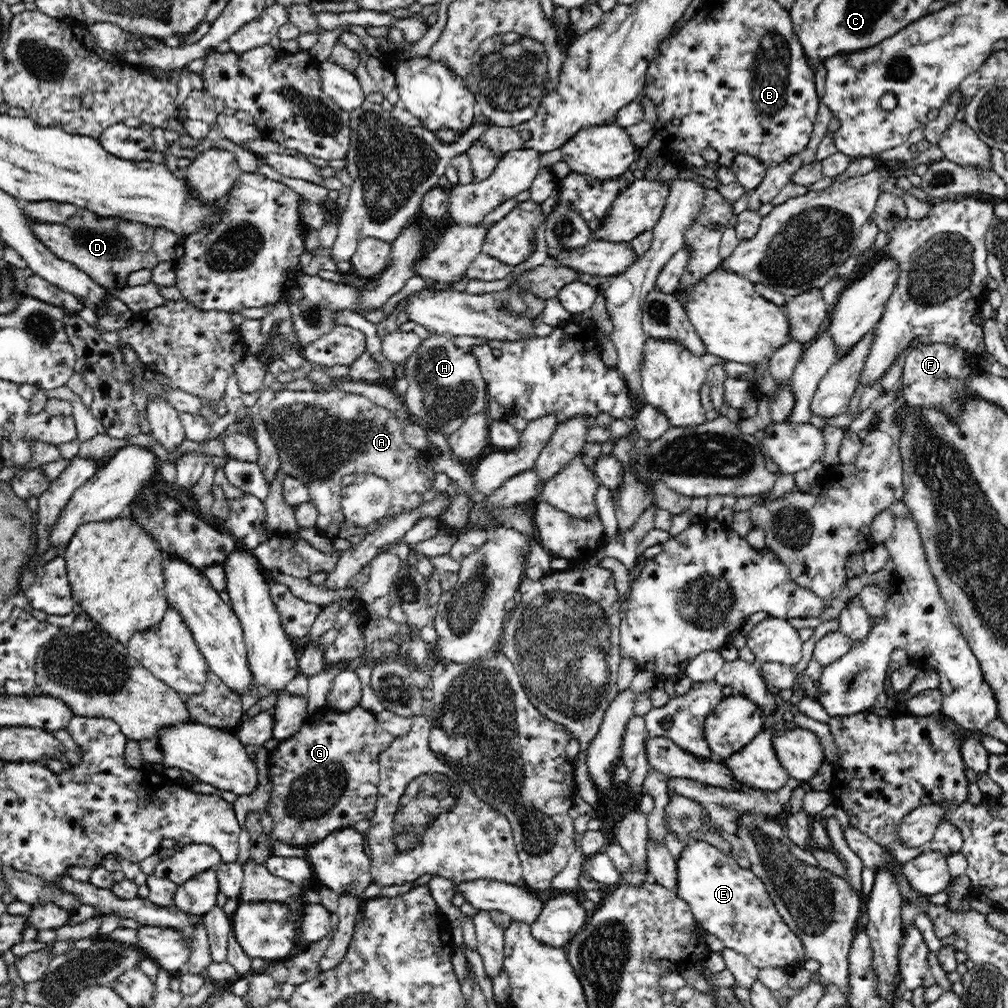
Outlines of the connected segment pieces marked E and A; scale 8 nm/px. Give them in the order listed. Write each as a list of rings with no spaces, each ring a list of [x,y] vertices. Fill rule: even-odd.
[[[706,841],[687,844],[676,859],[678,898],[685,900],[700,928],[706,933],[715,934],[726,949],[734,949],[743,954],[758,969],[774,967],[789,971],[802,970],[810,958],[805,955],[802,941],[782,920],[769,897],[765,884],[750,869],[738,865],[736,859],[718,850]]]
[[[283,389],[275,392],[275,397],[262,408],[260,423],[266,423],[272,439],[279,452],[281,469],[287,476],[297,478],[308,488],[310,501],[318,509],[318,518],[315,527],[323,534],[332,538],[346,539],[348,536],[365,536],[374,532],[378,527],[393,516],[402,512],[410,512],[422,506],[426,500],[434,500],[439,496],[434,488],[434,472],[431,460],[434,458],[430,451],[416,449],[404,439],[406,423],[398,419],[392,411],[372,402],[366,395],[348,393],[345,391],[292,391]],[[370,473],[386,480],[394,491],[394,500],[391,501],[385,517],[378,519],[368,526],[359,527],[345,520],[341,512],[342,478],[347,474]]]

